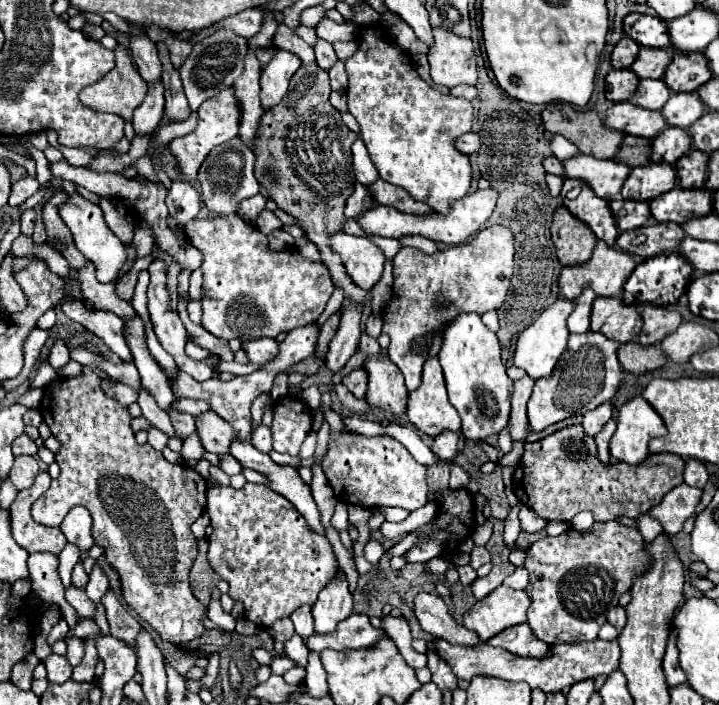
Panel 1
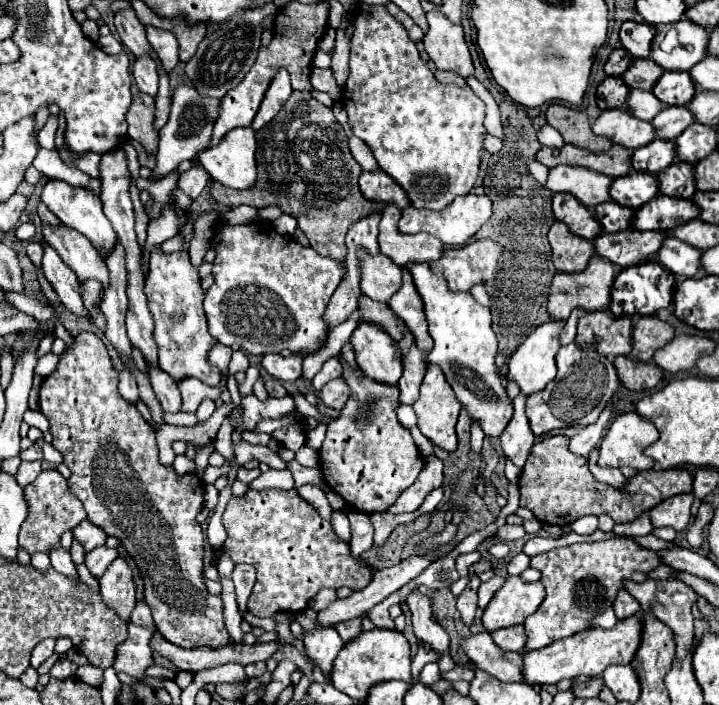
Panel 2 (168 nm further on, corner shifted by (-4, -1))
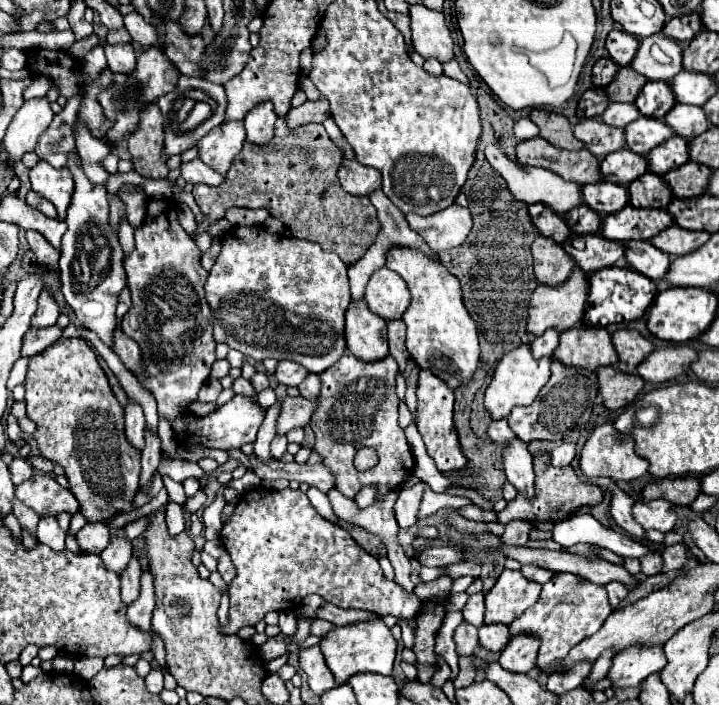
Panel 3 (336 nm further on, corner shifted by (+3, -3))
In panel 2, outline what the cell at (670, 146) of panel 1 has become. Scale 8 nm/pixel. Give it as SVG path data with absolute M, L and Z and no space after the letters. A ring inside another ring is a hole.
M654 139L652 143L640 147L632 153L632 167L638 171L660 173L668 165L672 165L674 159L676 159L676 143Z

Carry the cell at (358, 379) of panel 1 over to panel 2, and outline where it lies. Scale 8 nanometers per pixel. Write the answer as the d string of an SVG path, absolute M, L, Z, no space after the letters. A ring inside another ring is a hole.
M342 377L328 381L328 385L324 385L322 391L320 391L320 399L326 405L330 405L332 409L338 409L338 411L344 409L348 397L350 397L350 389L348 389L348 383Z

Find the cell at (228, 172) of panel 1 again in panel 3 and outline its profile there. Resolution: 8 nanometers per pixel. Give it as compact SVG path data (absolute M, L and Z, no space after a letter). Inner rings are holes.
M223 121L197 143L199 159L225 175L233 163L233 157L241 151L243 143L245 143L243 123Z

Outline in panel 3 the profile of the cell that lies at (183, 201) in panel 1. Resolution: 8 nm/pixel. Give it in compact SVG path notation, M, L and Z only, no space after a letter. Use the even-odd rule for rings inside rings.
M199 157L181 165L181 177L187 183L193 183L193 185L205 183L205 185L215 185L215 187L221 185L223 179L225 179L225 175L221 175L217 171L211 171L209 165L205 165Z

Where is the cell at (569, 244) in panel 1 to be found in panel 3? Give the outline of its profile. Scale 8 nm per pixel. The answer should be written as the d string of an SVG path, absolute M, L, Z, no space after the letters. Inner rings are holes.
M537 237L531 245L533 271L541 285L561 285L575 267L573 259L549 237Z

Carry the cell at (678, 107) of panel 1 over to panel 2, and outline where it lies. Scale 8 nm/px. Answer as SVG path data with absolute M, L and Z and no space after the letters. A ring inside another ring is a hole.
M674 105L674 107L664 107L658 117L652 121L658 139L674 141L688 125L694 123L692 113L688 113L688 107L684 105Z

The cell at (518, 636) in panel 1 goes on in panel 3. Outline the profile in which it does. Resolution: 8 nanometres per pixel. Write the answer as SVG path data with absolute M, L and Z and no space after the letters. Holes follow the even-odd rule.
M483 625L479 627L479 645L487 651L503 651L509 641L507 625Z

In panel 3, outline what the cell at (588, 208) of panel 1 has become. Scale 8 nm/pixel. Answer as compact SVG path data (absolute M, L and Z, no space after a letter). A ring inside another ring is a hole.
M541 203L537 205L529 205L529 217L533 221L533 225L537 227L539 235L553 239L555 243L563 243L569 239L571 231L565 223L563 217L555 215L549 207L543 207Z

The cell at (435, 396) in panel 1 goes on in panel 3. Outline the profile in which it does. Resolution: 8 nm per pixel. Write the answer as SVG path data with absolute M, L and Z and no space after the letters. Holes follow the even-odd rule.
M421 371L419 373L419 385L417 385L417 429L423 435L427 453L433 457L437 463L439 471L451 471L451 469L463 469L467 465L467 459L461 451L459 439L457 439L457 429L453 423L453 389L445 385L439 377L435 377L431 371Z

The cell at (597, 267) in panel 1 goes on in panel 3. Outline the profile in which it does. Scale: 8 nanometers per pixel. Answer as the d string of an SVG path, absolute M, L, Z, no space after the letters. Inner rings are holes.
M575 267L571 277L557 287L537 285L529 301L527 331L531 335L543 335L549 327L555 327L557 331L567 331L581 323L583 313L585 313L585 303L587 303L587 275L579 267Z

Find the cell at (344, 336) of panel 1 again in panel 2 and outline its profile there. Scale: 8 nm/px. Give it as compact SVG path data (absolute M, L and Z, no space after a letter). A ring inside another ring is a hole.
M332 357L332 359L328 359L324 365L322 365L322 369L314 375L314 379L312 379L312 385L314 385L314 389L322 389L322 385L326 385L330 379L336 379L336 377L340 377L342 375L342 363L340 363L340 359L338 357Z

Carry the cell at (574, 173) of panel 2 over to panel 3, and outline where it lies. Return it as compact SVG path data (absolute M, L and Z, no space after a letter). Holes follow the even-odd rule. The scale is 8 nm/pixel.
M489 145L489 147L485 149L485 157L487 157L489 165L505 179L507 189L511 191L511 195L513 195L517 201L523 201L523 203L527 203L527 205L531 205L531 203L543 203L545 207L553 209L557 215L565 215L569 209L581 205L581 185L579 185L579 183L565 181L565 179L561 179L559 175L555 175L553 171L549 171L549 169L517 165L515 161L507 159L507 157L499 151L497 145Z

